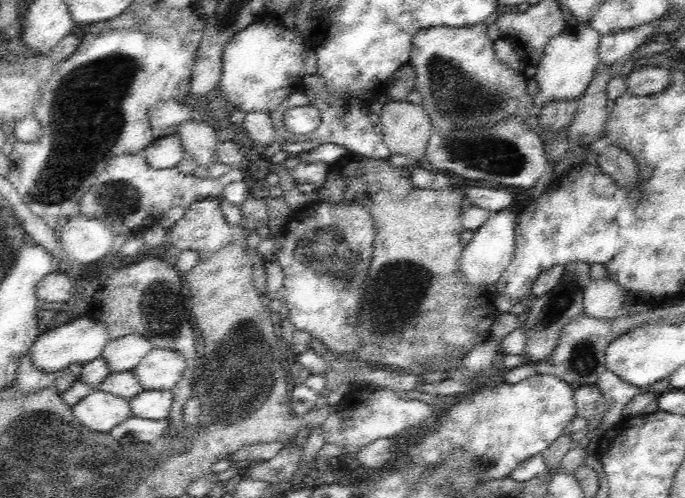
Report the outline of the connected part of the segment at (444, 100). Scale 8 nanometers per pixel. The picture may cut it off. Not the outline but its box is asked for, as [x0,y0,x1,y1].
[409,22,537,128]

